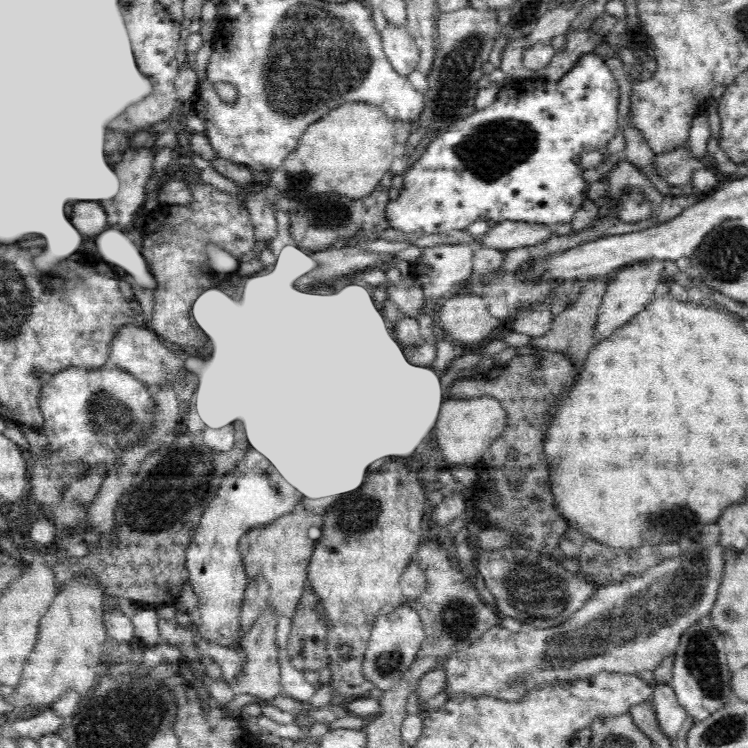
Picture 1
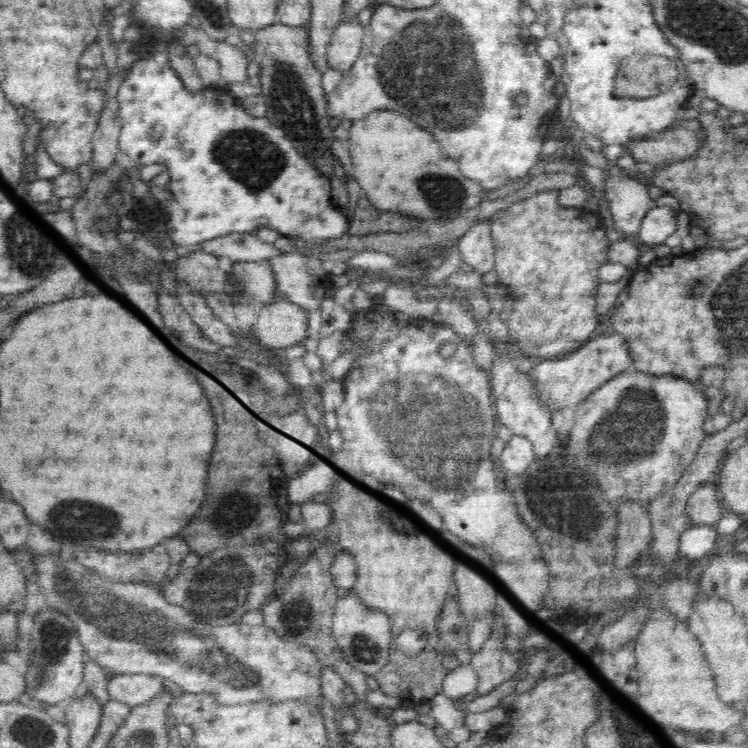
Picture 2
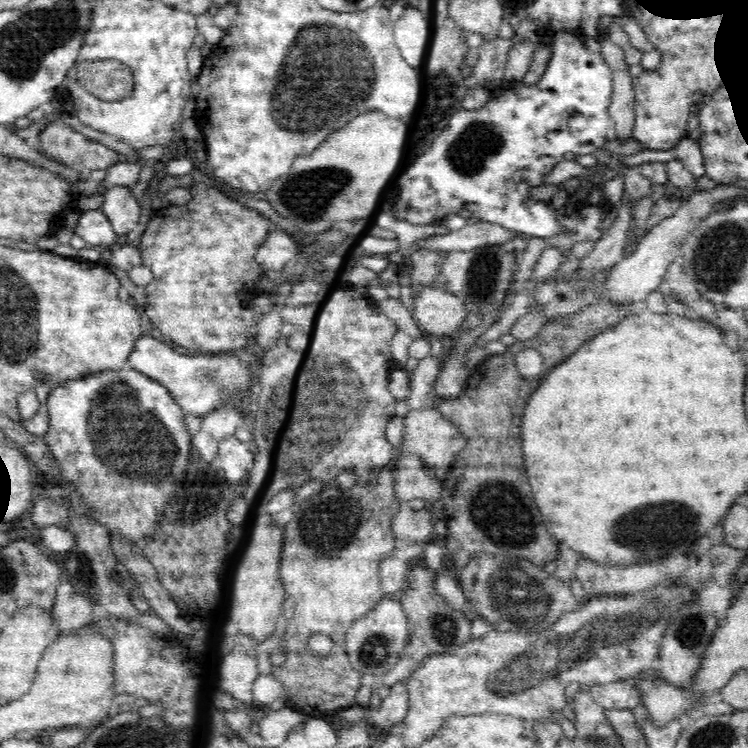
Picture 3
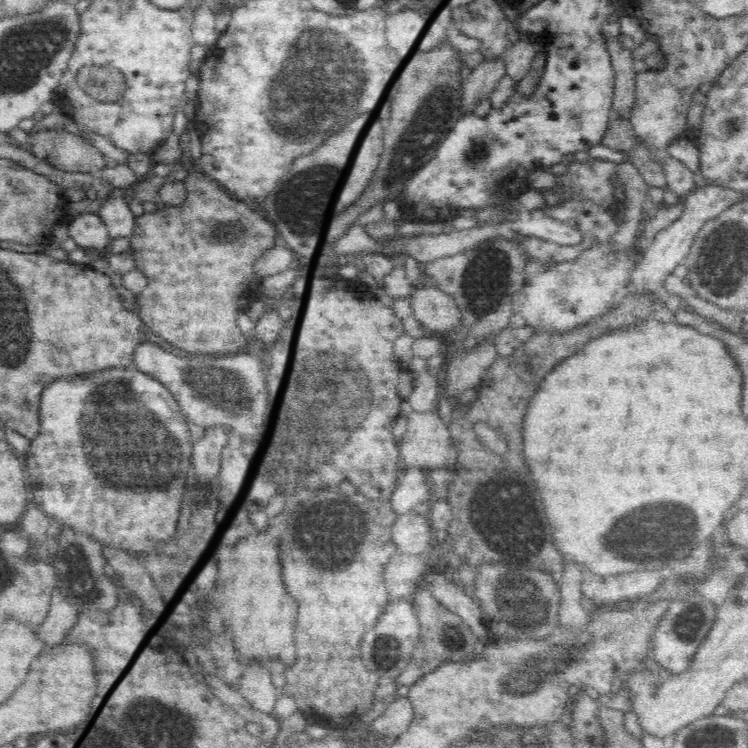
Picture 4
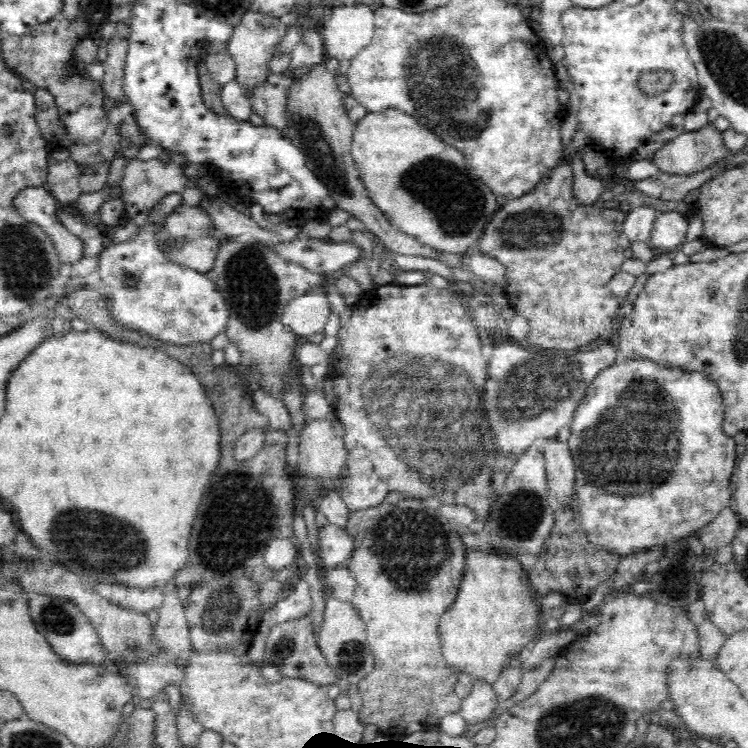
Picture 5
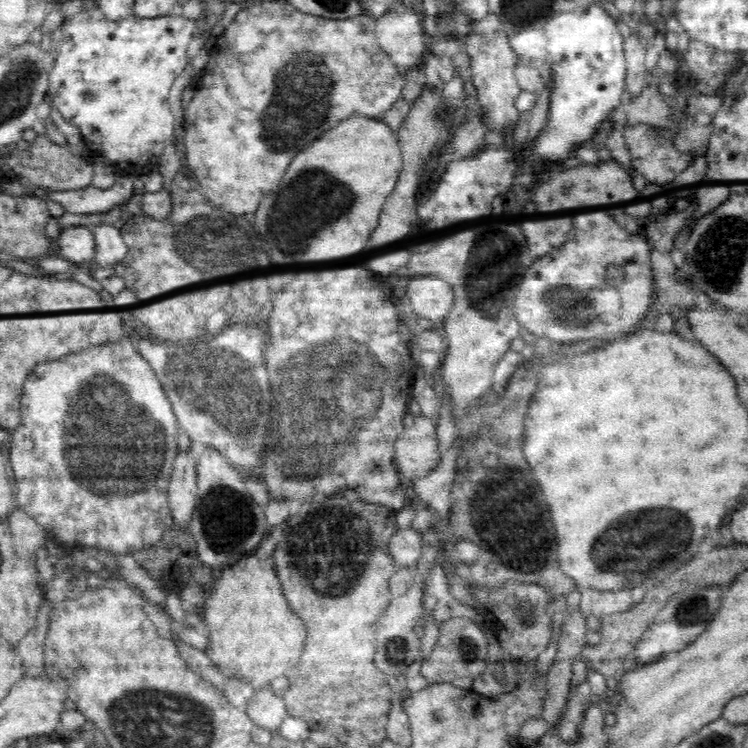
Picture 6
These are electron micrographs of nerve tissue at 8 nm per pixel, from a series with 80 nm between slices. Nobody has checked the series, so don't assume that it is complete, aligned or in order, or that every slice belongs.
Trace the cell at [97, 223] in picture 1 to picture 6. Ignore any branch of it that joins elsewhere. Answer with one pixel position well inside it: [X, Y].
[77, 244]

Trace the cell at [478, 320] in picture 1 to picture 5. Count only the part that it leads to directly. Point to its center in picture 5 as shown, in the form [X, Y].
[306, 315]

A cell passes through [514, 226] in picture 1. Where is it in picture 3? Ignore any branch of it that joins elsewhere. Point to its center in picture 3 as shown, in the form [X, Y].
[474, 235]

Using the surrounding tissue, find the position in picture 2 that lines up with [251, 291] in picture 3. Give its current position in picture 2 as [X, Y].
[499, 297]

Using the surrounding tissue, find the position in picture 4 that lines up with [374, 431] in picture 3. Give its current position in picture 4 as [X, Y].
[377, 431]

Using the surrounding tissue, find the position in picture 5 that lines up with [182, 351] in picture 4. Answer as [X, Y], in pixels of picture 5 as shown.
[575, 346]

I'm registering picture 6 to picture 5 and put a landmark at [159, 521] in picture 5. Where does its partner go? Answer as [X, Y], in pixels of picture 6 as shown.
[587, 515]

